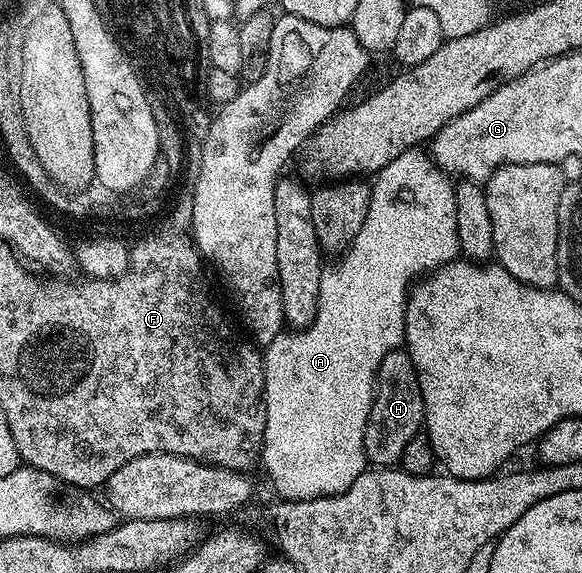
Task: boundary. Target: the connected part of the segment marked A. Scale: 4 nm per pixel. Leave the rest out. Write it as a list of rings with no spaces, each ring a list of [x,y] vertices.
[[[413,148],[400,154],[390,164],[386,164],[375,175],[368,195],[368,211],[366,220],[358,232],[352,245],[344,251],[339,259],[340,267],[328,266],[320,277],[320,299],[314,320],[299,332],[281,332],[279,336],[263,347],[264,360],[264,407],[266,408],[266,428],[264,429],[264,449],[262,451],[262,466],[268,469],[268,478],[274,489],[284,500],[301,502],[307,498],[329,498],[331,494],[341,494],[358,480],[358,476],[366,469],[364,456],[364,429],[370,416],[372,395],[376,392],[376,370],[382,364],[386,352],[397,349],[404,340],[404,309],[408,303],[410,287],[418,276],[427,275],[447,262],[453,261],[461,253],[458,240],[458,208],[456,207],[456,191],[443,170],[432,161],[427,153],[419,154],[419,149]]]

